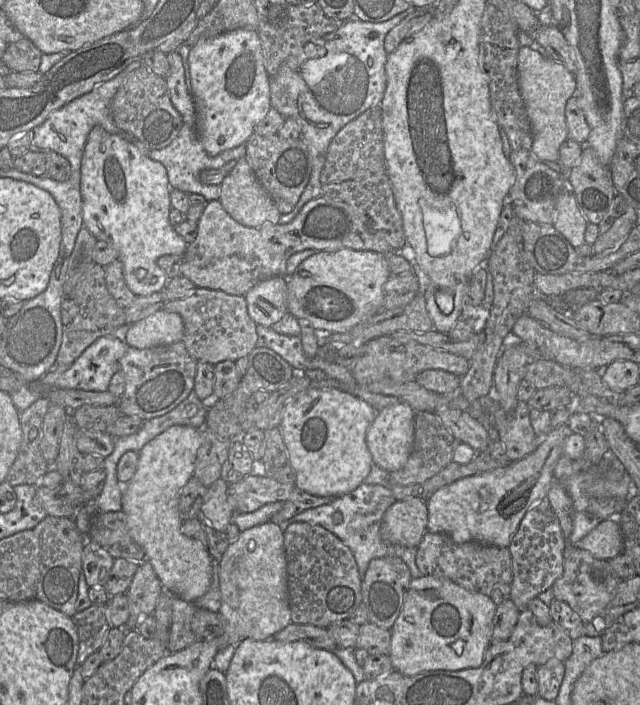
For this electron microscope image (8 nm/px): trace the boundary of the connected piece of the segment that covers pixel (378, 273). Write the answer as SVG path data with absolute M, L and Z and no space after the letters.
M350 248L316 251L314 255L302 261L291 276L286 277L287 310L297 319L309 321L316 331L343 333L385 310L383 285L390 277L391 272L386 257L382 253Z

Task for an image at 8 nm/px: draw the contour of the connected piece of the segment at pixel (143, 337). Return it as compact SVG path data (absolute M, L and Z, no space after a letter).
M163 309L132 323L126 334L126 343L136 349L169 345L182 340L184 323L177 313Z

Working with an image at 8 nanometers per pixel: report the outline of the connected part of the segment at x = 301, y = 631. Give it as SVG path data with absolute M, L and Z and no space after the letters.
M291 623L273 635L279 642L304 642L314 648L334 652L338 646L326 628Z

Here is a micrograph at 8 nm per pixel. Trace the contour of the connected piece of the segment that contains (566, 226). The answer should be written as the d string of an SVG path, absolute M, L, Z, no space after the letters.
M563 190L556 202L553 227L576 249L585 244L588 224L579 209L573 191Z

